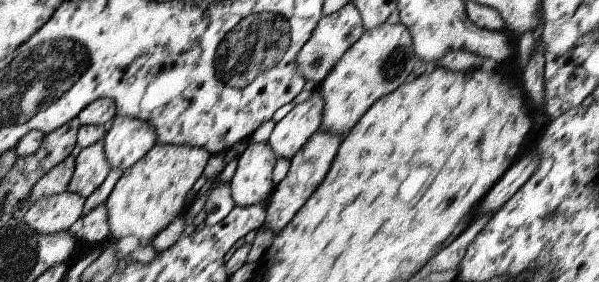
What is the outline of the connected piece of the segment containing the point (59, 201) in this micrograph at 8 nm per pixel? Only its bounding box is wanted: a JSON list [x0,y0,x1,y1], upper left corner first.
[23,190,86,234]

